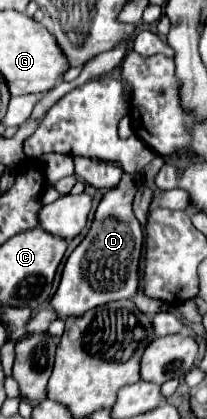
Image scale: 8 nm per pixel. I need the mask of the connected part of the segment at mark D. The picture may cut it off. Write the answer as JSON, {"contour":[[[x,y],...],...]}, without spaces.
{"contour":[[[125,174],[123,180],[103,196],[87,236],[67,258],[59,288],[49,300],[49,308],[57,314],[57,318],[65,320],[69,316],[79,316],[95,306],[133,298],[137,294],[139,260],[143,256],[143,228],[133,216],[131,204],[139,184],[141,174]]]}

